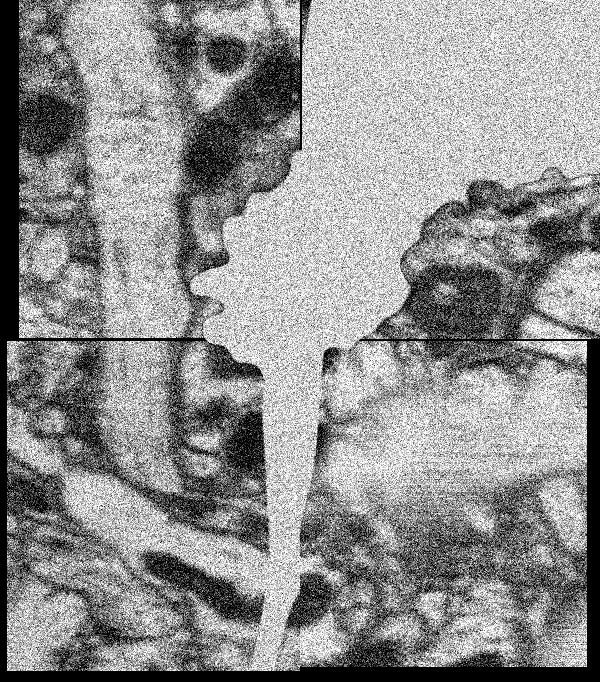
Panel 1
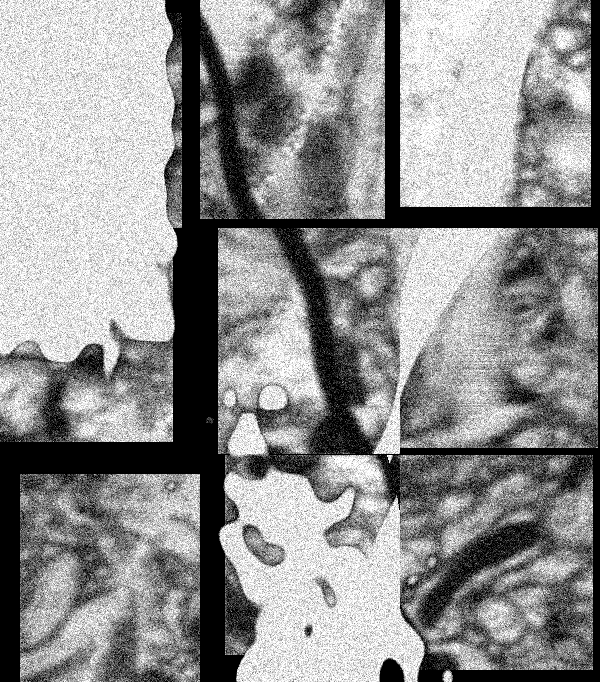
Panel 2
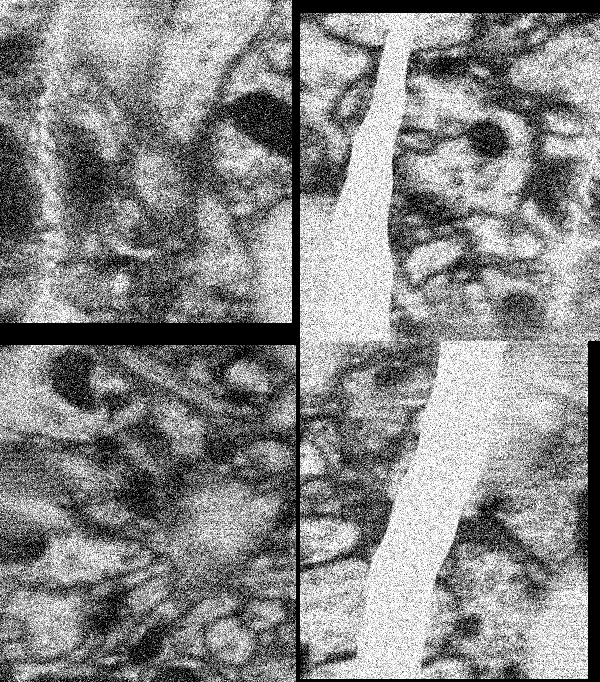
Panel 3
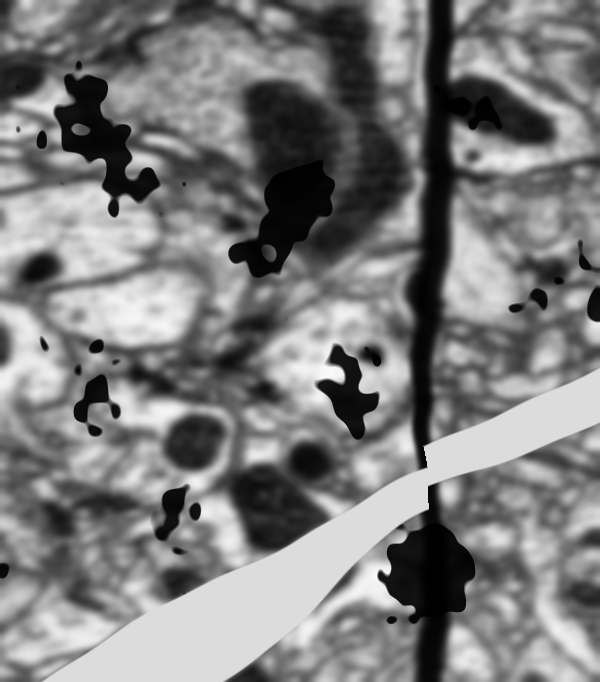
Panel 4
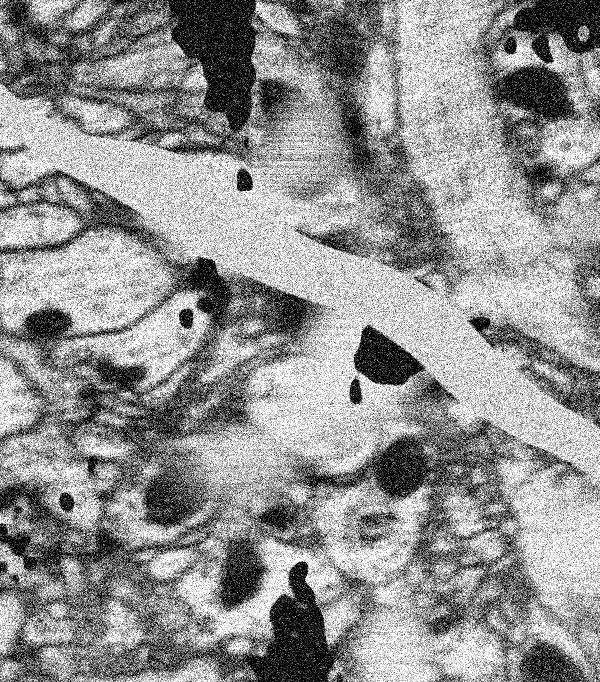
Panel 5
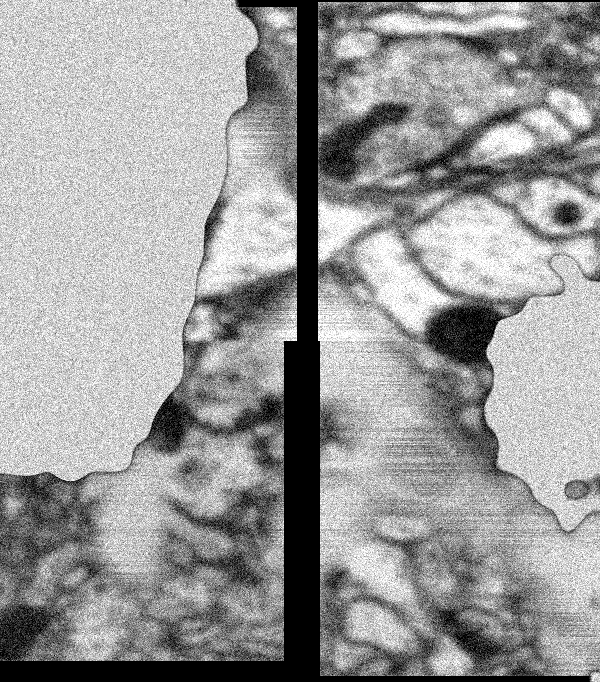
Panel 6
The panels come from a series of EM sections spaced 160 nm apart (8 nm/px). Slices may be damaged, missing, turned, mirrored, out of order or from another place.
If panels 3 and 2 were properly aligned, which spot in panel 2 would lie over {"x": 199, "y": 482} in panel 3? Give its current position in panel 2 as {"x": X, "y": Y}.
{"x": 461, "y": 468}

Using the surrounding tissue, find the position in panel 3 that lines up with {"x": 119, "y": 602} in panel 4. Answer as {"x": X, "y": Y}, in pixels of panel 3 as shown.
{"x": 449, "y": 324}

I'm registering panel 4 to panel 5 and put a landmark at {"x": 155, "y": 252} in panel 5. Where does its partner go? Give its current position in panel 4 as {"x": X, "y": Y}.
{"x": 166, "y": 198}

